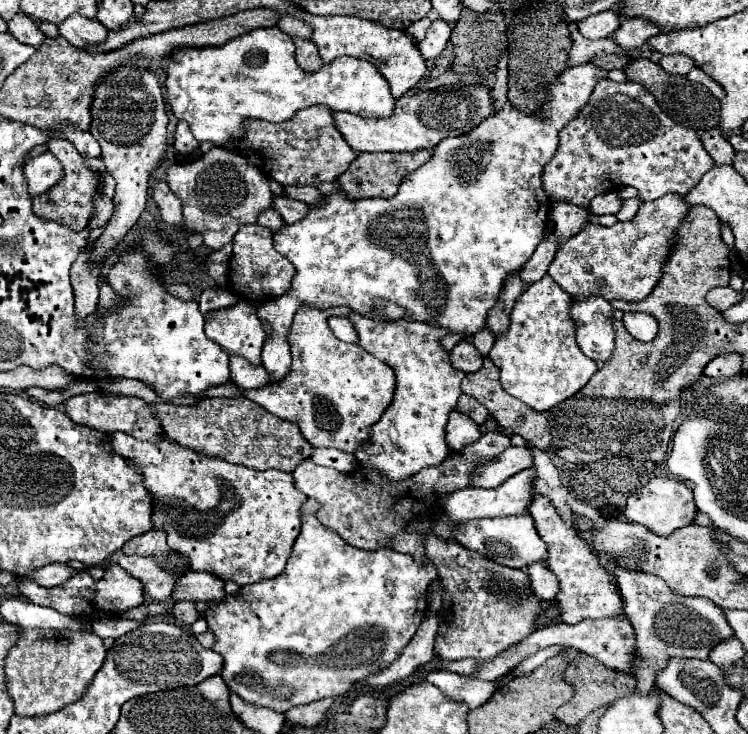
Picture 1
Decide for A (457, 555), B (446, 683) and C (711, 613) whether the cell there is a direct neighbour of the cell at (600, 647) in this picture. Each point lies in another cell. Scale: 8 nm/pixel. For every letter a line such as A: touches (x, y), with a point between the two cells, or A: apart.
A: touches (511, 646)
B: touches (483, 679)
C: touches (634, 642)

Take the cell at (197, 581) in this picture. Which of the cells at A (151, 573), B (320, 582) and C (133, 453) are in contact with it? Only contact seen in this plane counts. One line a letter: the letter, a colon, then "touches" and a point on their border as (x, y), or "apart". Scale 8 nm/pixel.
A: touches (176, 584)
B: touches (218, 599)
C: touches (208, 573)

